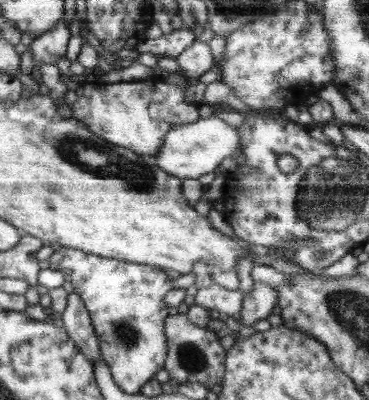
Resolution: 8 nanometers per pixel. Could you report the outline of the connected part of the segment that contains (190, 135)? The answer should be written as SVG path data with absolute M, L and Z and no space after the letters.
M215 115L210 118L201 118L193 123L171 128L163 143L155 153L155 165L163 172L168 172L181 180L198 179L205 173L213 172L228 156L236 156L240 150L241 137L236 128L226 124Z

